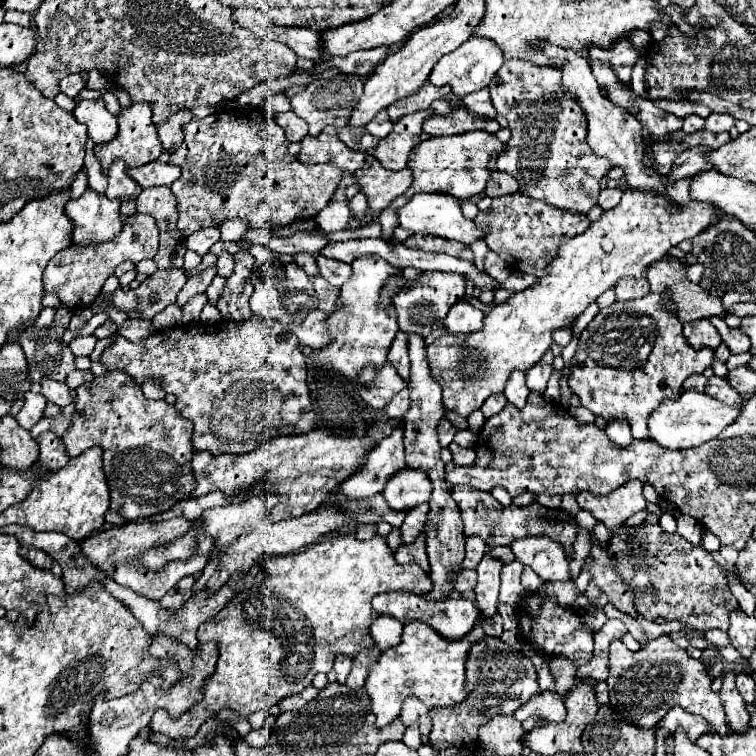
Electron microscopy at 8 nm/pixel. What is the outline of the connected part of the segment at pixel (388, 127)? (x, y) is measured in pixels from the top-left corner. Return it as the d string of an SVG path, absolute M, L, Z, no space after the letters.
M381 110L381 114L377 114L377 118L373 118L367 126L367 132L375 138L385 138L391 130L393 130L393 124L389 122L389 116L385 110Z

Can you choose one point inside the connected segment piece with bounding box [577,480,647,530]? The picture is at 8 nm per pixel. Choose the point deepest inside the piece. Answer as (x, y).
(613, 509)

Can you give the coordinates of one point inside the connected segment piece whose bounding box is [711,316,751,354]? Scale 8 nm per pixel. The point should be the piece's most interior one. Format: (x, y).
(738, 342)

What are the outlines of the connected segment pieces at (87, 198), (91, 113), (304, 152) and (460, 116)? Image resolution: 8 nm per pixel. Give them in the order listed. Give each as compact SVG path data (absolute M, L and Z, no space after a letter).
M87 188L81 198L69 200L65 212L73 222L73 244L103 244L121 232L119 202L113 202L91 188Z
M103 98L81 100L77 104L77 108L73 110L73 114L75 114L77 122L87 126L87 134L95 144L111 142L119 132L117 118L105 108Z
M327 126L319 136L305 136L301 142L301 154L297 156L303 164L333 164L349 174L355 174L365 164L365 152L349 150L339 138L333 126Z
M459 108L447 116L441 116L441 114L429 116L429 120L425 120L423 132L427 132L429 136L455 136L471 130L483 130L483 132L495 134L499 128L501 126L497 124L497 120L481 118L465 108Z

